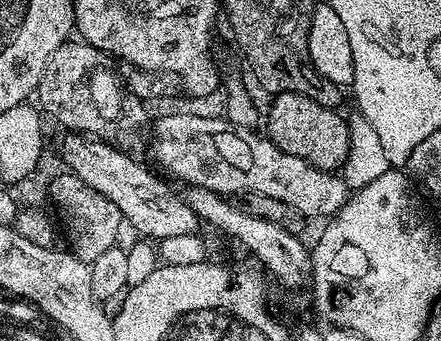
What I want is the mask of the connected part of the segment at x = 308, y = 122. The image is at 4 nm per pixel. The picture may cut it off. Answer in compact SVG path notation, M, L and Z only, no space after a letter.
M288 88L282 89L281 93L272 99L272 102L273 131L271 131L271 137L274 144L283 148L283 152L291 152L291 156L299 156L303 160L307 160L307 164L320 170L337 172L344 167L349 152L349 124L344 117L340 118L340 113L337 110L327 108L323 104Z

